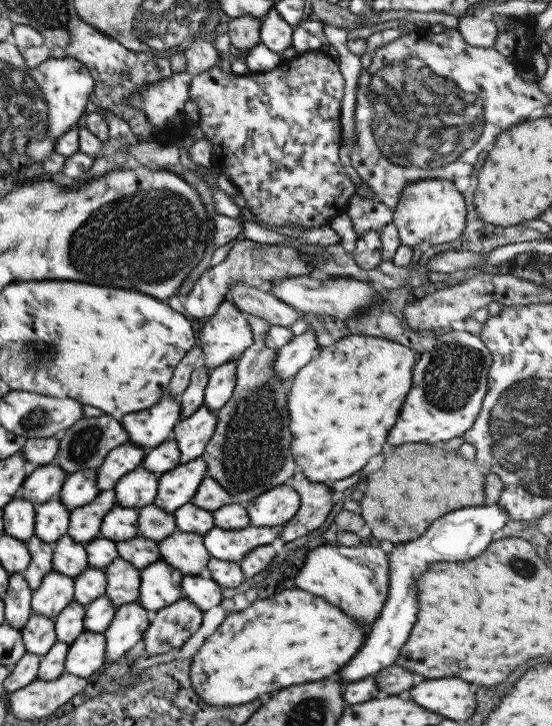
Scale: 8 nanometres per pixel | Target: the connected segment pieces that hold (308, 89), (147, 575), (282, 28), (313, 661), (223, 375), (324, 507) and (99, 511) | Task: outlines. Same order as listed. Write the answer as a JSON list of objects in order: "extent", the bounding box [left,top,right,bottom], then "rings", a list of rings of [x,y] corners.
[{"extent":[188,49,354,232],"rings":[[[319,49],[309,50],[305,53],[298,52],[293,58],[281,61],[277,67],[269,70],[269,72],[251,72],[249,74],[237,75],[234,72],[223,72],[221,66],[217,64],[191,78],[188,100],[195,102],[197,105],[199,121],[196,125],[205,135],[204,140],[207,140],[207,143],[210,145],[210,168],[218,171],[219,175],[225,176],[236,186],[238,193],[242,195],[245,204],[249,207],[248,210],[251,212],[251,216],[253,216],[253,222],[265,224],[269,230],[273,226],[289,226],[305,232],[305,230],[327,226],[335,216],[345,213],[347,206],[349,206],[349,198],[353,196],[354,185],[351,184],[348,177],[344,174],[339,162],[339,148],[342,142],[339,116],[343,90],[344,80],[339,72],[337,62],[333,61],[331,56],[327,56],[327,54],[324,54]]]},{"extent":[137,560,181,611],"rings":[[[161,560],[145,566],[139,571],[140,582],[137,602],[145,611],[157,611],[170,606],[181,598],[181,577],[175,570]]]},{"extent":[259,8,292,54],"rings":[[[269,8],[267,14],[259,19],[260,46],[265,46],[275,54],[281,54],[291,46],[292,26],[277,14],[275,8]]]},{"extent":[189,589,367,706],"rings":[[[300,589],[283,590],[271,598],[257,600],[249,608],[229,613],[229,616],[207,636],[192,656],[189,667],[189,682],[193,692],[209,706],[239,706],[247,704],[259,694],[277,692],[291,684],[321,680],[333,670],[337,672],[361,646],[367,632],[347,620],[341,610],[337,612],[331,604]]]},{"extent":[203,360,236,411],"rings":[[[231,360],[209,370],[203,391],[203,406],[207,410],[218,411],[233,392],[235,385],[236,361]]]},{"extent":[279,474,331,542],"rings":[[[293,474],[289,484],[299,495],[300,503],[297,512],[285,524],[279,526],[279,540],[291,542],[299,536],[316,530],[323,524],[331,509],[331,491],[328,484],[309,482],[303,474]]]},{"extent":[67,487,115,545],"rings":[[[112,487],[99,491],[99,494],[85,506],[73,508],[69,511],[67,536],[73,542],[82,545],[91,542],[99,536],[102,518],[114,505],[115,492]]]}]

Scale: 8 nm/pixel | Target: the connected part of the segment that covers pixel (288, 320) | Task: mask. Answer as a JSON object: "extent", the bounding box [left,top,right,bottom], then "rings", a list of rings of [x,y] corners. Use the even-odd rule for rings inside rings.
{"extent":[227,281,299,327],"rings":[[[241,281],[231,283],[227,299],[243,314],[255,315],[271,325],[289,327],[299,318],[299,313],[283,300],[275,298],[266,289],[249,286]]]}

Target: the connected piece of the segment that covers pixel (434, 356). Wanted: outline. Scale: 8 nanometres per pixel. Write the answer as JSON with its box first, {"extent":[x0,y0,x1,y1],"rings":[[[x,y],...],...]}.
{"extent":[387,331,492,444],"rings":[[[448,331],[434,339],[433,348],[418,353],[413,366],[409,394],[405,396],[397,420],[387,434],[387,442],[441,444],[461,436],[477,418],[485,396],[486,374],[492,356],[481,339],[466,331]]]}

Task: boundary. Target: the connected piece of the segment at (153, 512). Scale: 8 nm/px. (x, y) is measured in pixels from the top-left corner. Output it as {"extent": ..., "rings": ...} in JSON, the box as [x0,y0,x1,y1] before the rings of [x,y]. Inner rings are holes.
{"extent":[136,504,176,543],"rings":[[[155,504],[143,506],[137,512],[136,536],[143,536],[147,540],[153,540],[158,543],[176,530],[172,513],[157,508]]]}

